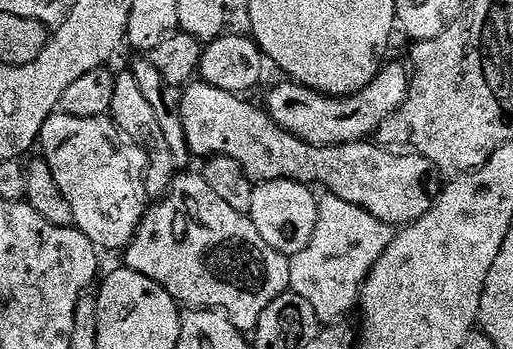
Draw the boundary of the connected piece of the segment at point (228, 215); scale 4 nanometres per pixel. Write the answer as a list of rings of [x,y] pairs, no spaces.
[[[201,172],[181,173],[170,182],[165,196],[147,208],[141,225],[124,250],[125,268],[160,283],[160,287],[183,306],[224,313],[238,329],[253,331],[268,303],[290,289],[290,262],[264,243],[260,231],[256,231],[247,214],[236,211],[236,207],[228,207],[220,195],[210,192]]]

